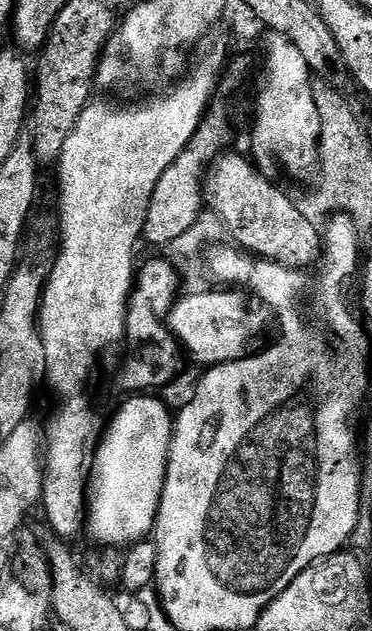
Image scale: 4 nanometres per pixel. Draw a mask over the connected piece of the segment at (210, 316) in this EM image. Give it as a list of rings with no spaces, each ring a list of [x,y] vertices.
[[[242,290],[200,291],[188,294],[190,296],[184,300],[179,299],[168,316],[170,330],[184,349],[185,355],[189,359],[191,356],[196,363],[202,364],[201,366],[246,359],[251,351],[250,343],[266,328],[263,305]]]

